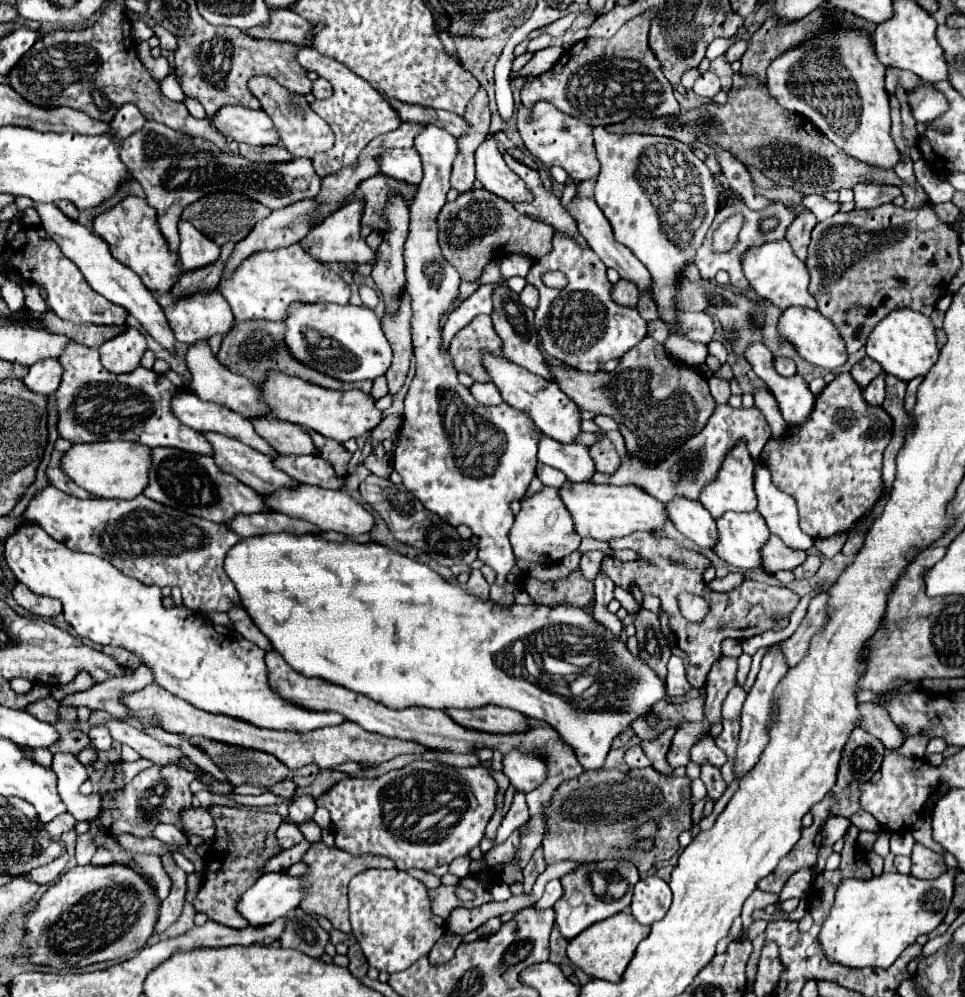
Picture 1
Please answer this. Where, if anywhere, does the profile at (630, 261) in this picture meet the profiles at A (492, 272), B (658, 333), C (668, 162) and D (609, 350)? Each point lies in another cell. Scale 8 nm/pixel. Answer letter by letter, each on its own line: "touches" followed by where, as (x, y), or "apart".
A: apart
B: apart
C: touches (623, 243)
D: touches (598, 257)

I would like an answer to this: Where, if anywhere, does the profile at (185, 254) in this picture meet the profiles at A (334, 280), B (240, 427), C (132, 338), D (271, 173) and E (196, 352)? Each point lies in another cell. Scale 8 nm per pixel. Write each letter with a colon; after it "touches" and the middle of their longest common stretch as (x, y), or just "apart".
A: apart
B: apart
C: apart
D: touches (178, 235)
E: apart

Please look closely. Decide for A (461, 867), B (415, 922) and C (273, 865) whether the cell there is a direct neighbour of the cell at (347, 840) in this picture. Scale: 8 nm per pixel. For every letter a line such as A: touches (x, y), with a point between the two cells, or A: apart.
A: touches (459, 857)
B: touches (401, 869)
C: apart

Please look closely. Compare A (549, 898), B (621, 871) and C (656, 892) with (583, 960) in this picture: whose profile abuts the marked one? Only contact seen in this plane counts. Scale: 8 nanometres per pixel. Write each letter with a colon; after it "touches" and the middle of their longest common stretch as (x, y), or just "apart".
A: apart
B: touches (596, 922)
C: touches (636, 920)

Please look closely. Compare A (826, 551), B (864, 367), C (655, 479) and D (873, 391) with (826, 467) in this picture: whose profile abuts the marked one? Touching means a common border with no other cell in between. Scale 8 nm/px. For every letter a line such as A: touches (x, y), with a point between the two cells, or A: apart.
A: touches (831, 535)
B: touches (855, 381)
C: touches (764, 445)
D: touches (867, 401)

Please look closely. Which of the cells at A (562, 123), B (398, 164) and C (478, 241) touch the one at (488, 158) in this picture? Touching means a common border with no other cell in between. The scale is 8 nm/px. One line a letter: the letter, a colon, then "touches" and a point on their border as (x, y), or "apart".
A: apart
B: apart
C: touches (497, 196)

